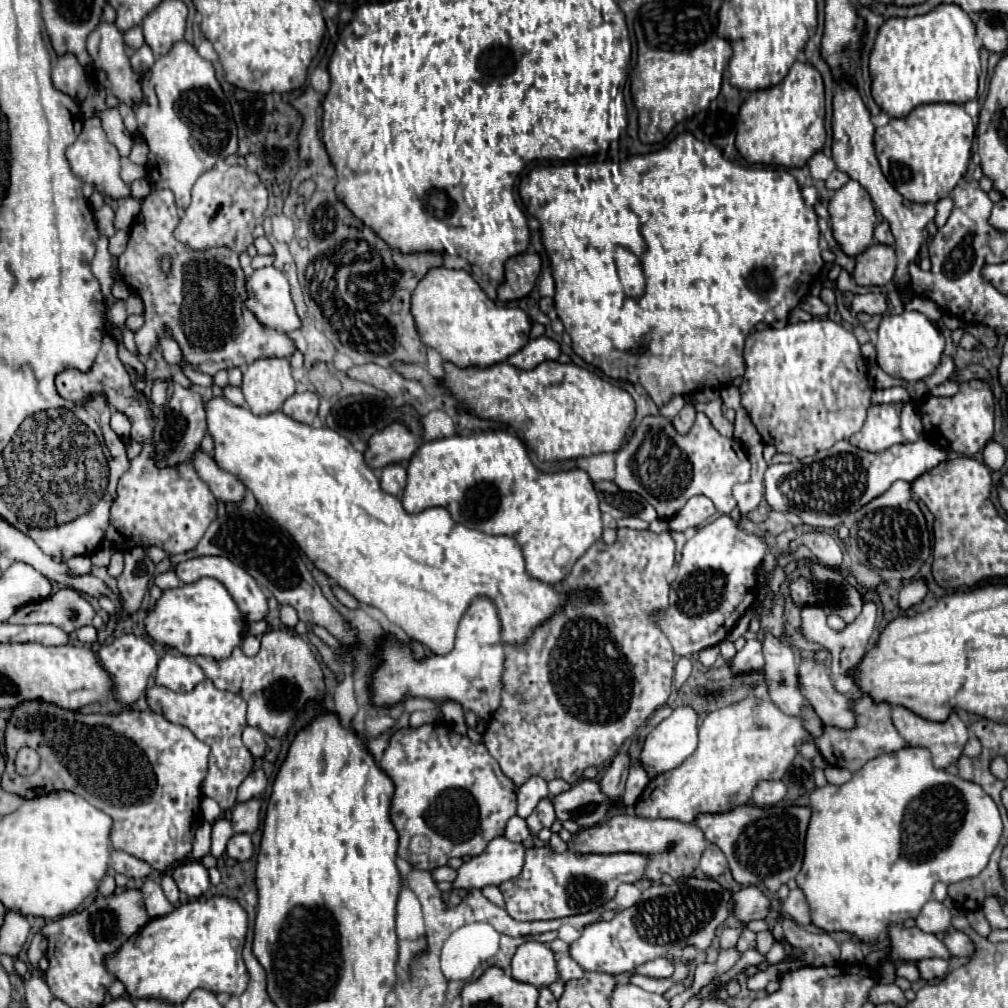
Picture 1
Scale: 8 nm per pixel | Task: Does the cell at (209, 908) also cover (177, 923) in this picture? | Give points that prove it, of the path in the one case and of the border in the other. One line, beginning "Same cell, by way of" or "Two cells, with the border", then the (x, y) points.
Same cell, by way of (183, 924)

